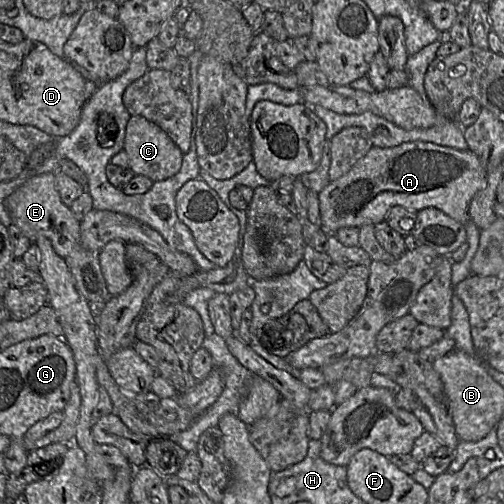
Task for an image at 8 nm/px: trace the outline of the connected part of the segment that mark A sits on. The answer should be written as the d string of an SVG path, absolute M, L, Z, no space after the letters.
M420 141L388 148L372 147L349 172L318 192L321 227L328 236L331 236L341 228L376 225L384 221L388 212L395 206L415 211L436 208L465 225L468 220L468 206L474 196L485 186L486 176L485 165L471 150L461 151Z

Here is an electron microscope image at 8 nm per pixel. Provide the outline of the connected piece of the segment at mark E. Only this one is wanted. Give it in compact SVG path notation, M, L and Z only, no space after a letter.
M45 173L28 179L5 200L13 225L26 237L34 242L38 237L47 238L56 254L67 264L77 291L93 306L94 311L100 310L110 294L106 288L98 255L86 250L80 243L81 222L66 206L55 187L56 173Z

